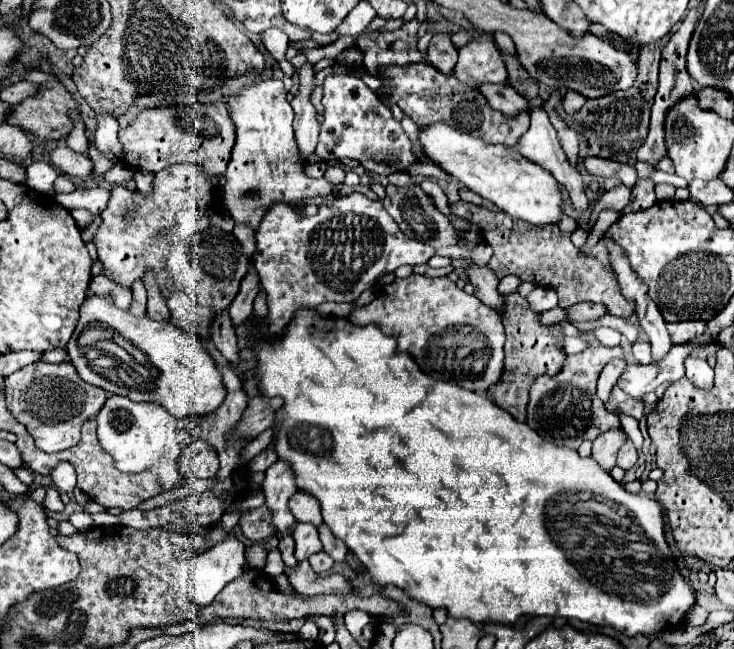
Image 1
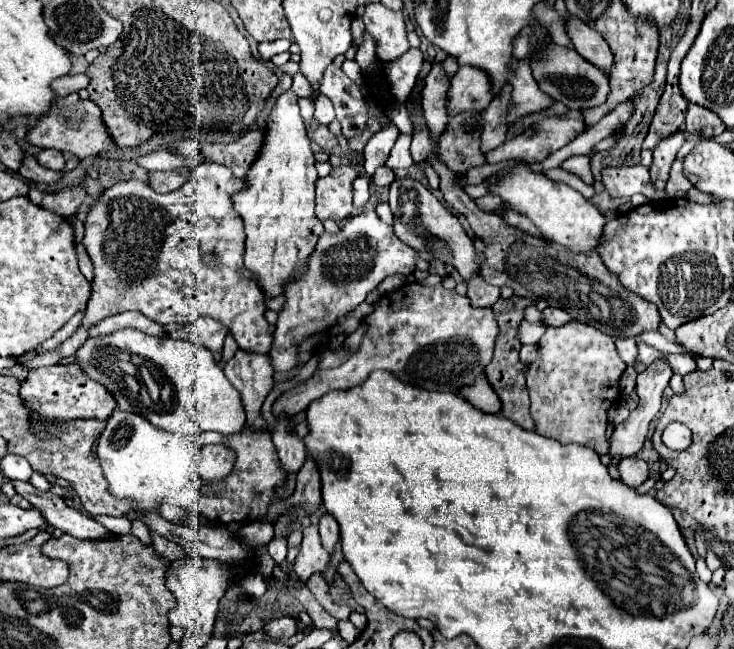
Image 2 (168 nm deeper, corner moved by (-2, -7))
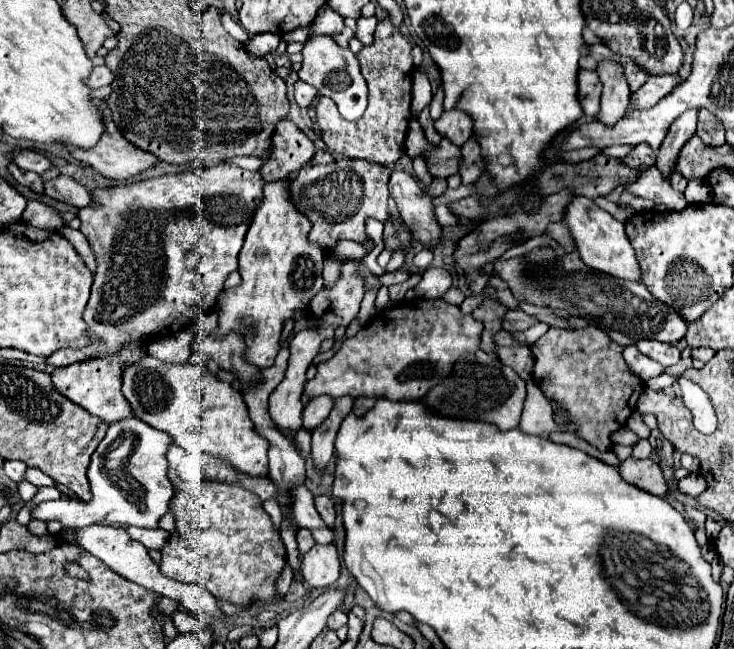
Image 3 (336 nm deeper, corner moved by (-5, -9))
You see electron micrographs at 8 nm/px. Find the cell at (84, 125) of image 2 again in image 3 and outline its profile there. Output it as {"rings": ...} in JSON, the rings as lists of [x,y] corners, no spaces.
{"rings":[[[109,116],[103,118],[103,134],[97,146],[89,150],[71,148],[71,152],[79,162],[93,166],[113,180],[127,180],[157,162],[153,154],[145,154],[137,146],[131,146]]]}

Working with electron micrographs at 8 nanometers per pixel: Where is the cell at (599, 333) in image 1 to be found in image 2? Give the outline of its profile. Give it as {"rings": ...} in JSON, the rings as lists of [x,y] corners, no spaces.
{"rings":[[[618,338],[616,340],[616,350],[618,350],[620,358],[626,362],[626,366],[634,366],[638,362],[638,348],[636,348],[634,338],[628,338],[628,340]]]}

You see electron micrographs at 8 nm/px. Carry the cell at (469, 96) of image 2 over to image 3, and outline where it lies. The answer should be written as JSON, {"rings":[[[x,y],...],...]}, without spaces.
{"rings":[[[453,108],[453,110],[445,110],[441,114],[441,118],[435,122],[435,128],[445,136],[449,138],[453,144],[457,146],[463,146],[471,134],[473,134],[473,118],[463,112],[461,108]]]}

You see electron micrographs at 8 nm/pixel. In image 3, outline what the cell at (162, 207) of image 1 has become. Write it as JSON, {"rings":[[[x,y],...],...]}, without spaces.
{"rings":[[[219,164],[213,168],[193,168],[179,174],[165,174],[129,186],[99,188],[91,192],[91,204],[79,210],[81,232],[97,256],[97,272],[83,320],[89,332],[89,346],[63,348],[51,354],[49,364],[67,366],[117,352],[131,340],[179,332],[197,314],[201,298],[217,300],[225,290],[227,276],[237,270],[239,250],[251,224],[251,214],[263,194],[263,178],[237,166]]]}

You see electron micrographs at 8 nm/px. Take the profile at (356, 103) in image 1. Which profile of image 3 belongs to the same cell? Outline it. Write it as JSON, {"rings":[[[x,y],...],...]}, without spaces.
{"rings":[[[311,36],[305,42],[301,54],[303,54],[301,62],[303,68],[299,70],[299,78],[317,88],[319,94],[331,98],[345,120],[357,122],[367,108],[367,84],[359,72],[359,62],[355,54],[349,48],[341,48],[333,38],[311,38]]]}

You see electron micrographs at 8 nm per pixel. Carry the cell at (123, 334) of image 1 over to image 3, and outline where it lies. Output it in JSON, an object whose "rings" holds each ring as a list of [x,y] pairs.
{"rings":[[[145,354],[139,362],[123,370],[123,396],[131,404],[133,416],[149,426],[167,432],[181,448],[199,448],[221,456],[237,470],[251,476],[267,474],[267,440],[253,430],[241,392],[219,380],[209,370],[191,362],[165,362]]]}

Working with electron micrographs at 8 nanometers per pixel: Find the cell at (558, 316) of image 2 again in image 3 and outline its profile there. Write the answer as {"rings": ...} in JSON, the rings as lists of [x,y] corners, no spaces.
{"rings":[[[509,310],[505,314],[505,320],[503,320],[503,328],[509,330],[509,332],[523,332],[527,328],[531,328],[533,324],[537,324],[539,320],[525,314],[523,310]]]}

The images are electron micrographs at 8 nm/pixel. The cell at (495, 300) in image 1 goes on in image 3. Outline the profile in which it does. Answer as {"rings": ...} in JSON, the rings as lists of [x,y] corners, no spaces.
{"rings":[[[393,170],[389,180],[389,192],[413,240],[427,246],[437,246],[443,236],[443,226],[435,218],[433,198],[423,192],[423,188],[411,174],[403,170]]]}

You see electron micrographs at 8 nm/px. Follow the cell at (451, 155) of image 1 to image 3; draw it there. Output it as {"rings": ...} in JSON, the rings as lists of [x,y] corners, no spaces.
{"rings":[[[573,196],[571,202],[565,206],[563,222],[569,228],[569,234],[575,242],[575,248],[581,256],[581,260],[599,272],[619,276],[625,280],[639,280],[639,262],[633,252],[633,246],[629,244],[625,236],[625,228],[621,222],[617,222],[609,212],[599,208],[591,198]]]}

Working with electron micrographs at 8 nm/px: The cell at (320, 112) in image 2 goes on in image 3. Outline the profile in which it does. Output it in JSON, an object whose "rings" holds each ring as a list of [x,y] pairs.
{"rings":[[[391,16],[379,18],[375,38],[371,46],[365,46],[359,54],[361,73],[368,87],[368,105],[359,122],[347,122],[339,116],[336,104],[326,96],[317,102],[317,124],[321,138],[333,154],[345,154],[349,158],[361,158],[377,164],[393,164],[405,154],[405,132],[411,118],[411,76],[413,76],[413,44],[391,22]]]}

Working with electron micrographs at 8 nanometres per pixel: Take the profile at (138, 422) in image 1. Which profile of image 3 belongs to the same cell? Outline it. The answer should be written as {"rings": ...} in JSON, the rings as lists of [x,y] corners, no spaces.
{"rings":[[[139,418],[119,420],[109,426],[105,438],[99,442],[91,464],[91,502],[41,502],[33,508],[31,518],[47,522],[61,522],[65,528],[81,528],[97,522],[117,522],[123,526],[159,528],[159,520],[169,512],[173,486],[167,478],[167,450],[173,438],[147,426]]]}

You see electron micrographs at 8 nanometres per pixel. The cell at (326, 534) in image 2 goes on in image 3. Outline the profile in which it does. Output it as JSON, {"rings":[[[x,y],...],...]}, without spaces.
{"rings":[[[317,496],[315,498],[315,506],[317,506],[317,512],[321,514],[323,522],[333,528],[335,524],[335,504],[333,504],[333,498],[331,496]]]}

